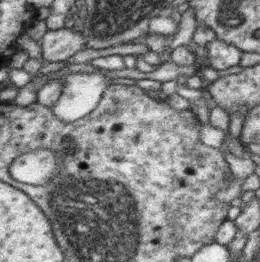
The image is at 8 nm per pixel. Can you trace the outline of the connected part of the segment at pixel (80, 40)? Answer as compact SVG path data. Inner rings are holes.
M71 28L47 30L39 40L43 59L49 62L66 61L69 57L88 47L85 35Z

